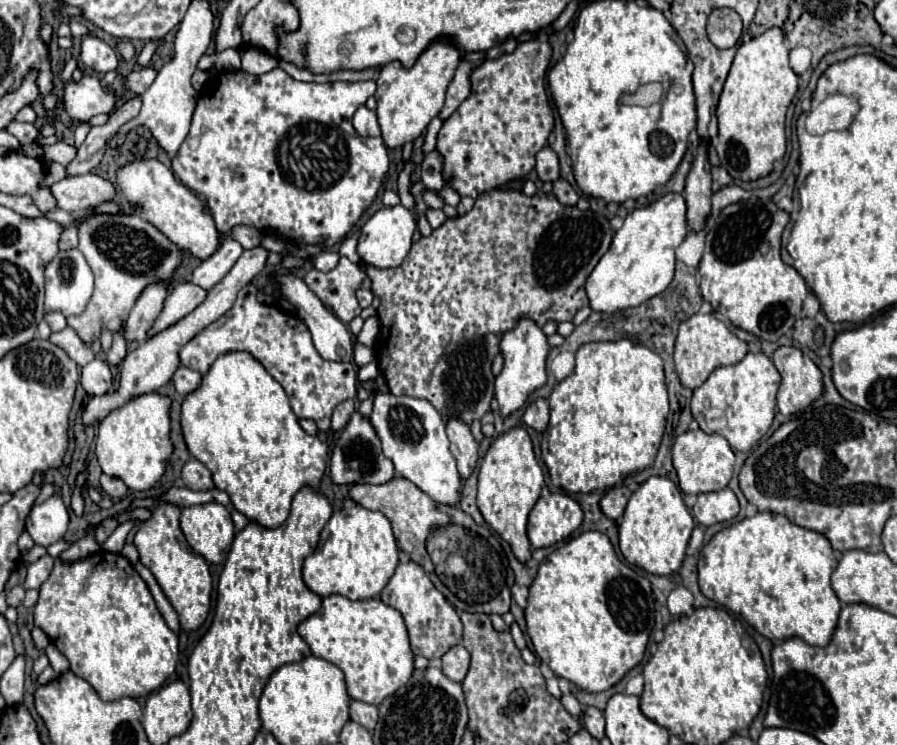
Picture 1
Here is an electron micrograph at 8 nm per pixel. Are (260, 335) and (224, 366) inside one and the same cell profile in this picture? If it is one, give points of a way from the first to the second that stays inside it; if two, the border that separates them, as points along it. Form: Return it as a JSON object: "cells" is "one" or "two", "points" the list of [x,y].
{"cells":"two","points":[[203,375],[208,372],[216,358],[226,352],[250,352],[254,358],[257,358],[264,365],[268,374],[282,385],[294,412]]}

